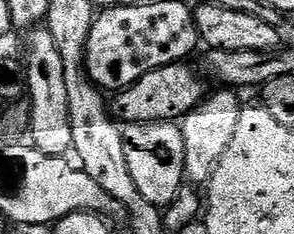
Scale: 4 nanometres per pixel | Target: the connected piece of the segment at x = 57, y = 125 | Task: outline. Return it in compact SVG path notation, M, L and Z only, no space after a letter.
M36 27L26 34L27 37L27 85L25 81L25 93L31 96L29 100L29 108L31 110L31 123L29 126L30 144L34 146L38 152L45 154L46 157L61 157L72 152L71 144L73 143L73 127L69 119L69 91L65 87L65 63L61 59L61 51L57 51L57 43L53 43L53 35L49 35L46 27Z

